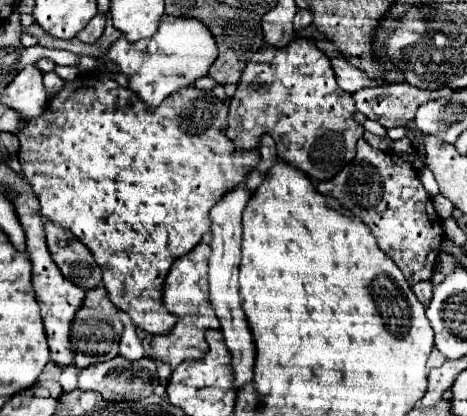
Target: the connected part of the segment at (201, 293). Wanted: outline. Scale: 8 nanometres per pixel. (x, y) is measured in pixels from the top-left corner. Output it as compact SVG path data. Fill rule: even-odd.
M199 243L193 251L179 257L167 279L165 279L165 297L163 303L169 313L177 317L175 327L167 335L153 337L147 355L151 355L155 361L169 363L171 367L177 367L185 359L201 359L207 351L205 331L207 329L219 329L219 319L211 307L209 301L209 287L207 287L207 261L211 255L211 247L207 243Z

